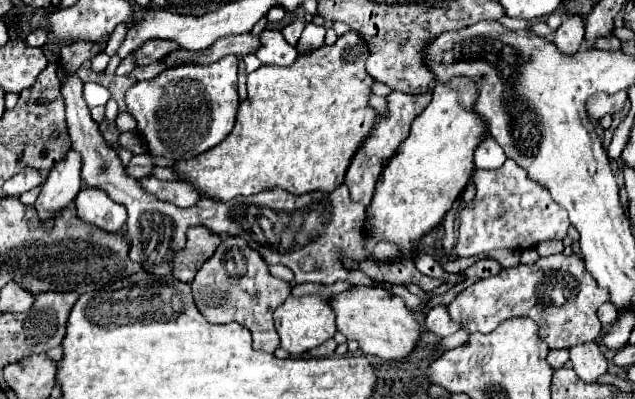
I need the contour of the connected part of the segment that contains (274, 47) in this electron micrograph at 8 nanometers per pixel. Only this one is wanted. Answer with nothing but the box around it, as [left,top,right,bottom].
[258,30,298,66]

